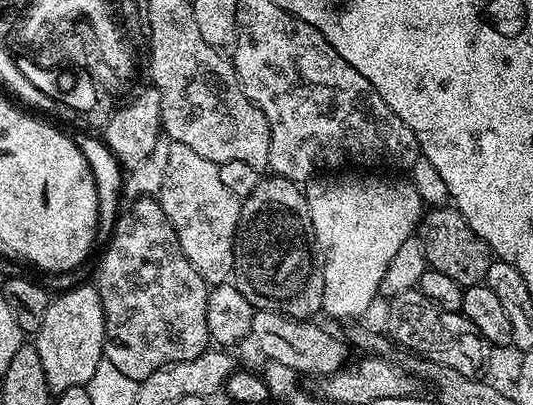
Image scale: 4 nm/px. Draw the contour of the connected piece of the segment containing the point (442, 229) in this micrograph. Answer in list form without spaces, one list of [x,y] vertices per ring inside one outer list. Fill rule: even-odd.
[[[446,204],[426,209],[419,223],[419,237],[428,269],[444,272],[463,288],[484,283],[491,251],[487,243],[469,227],[467,220],[463,220],[456,206]]]

